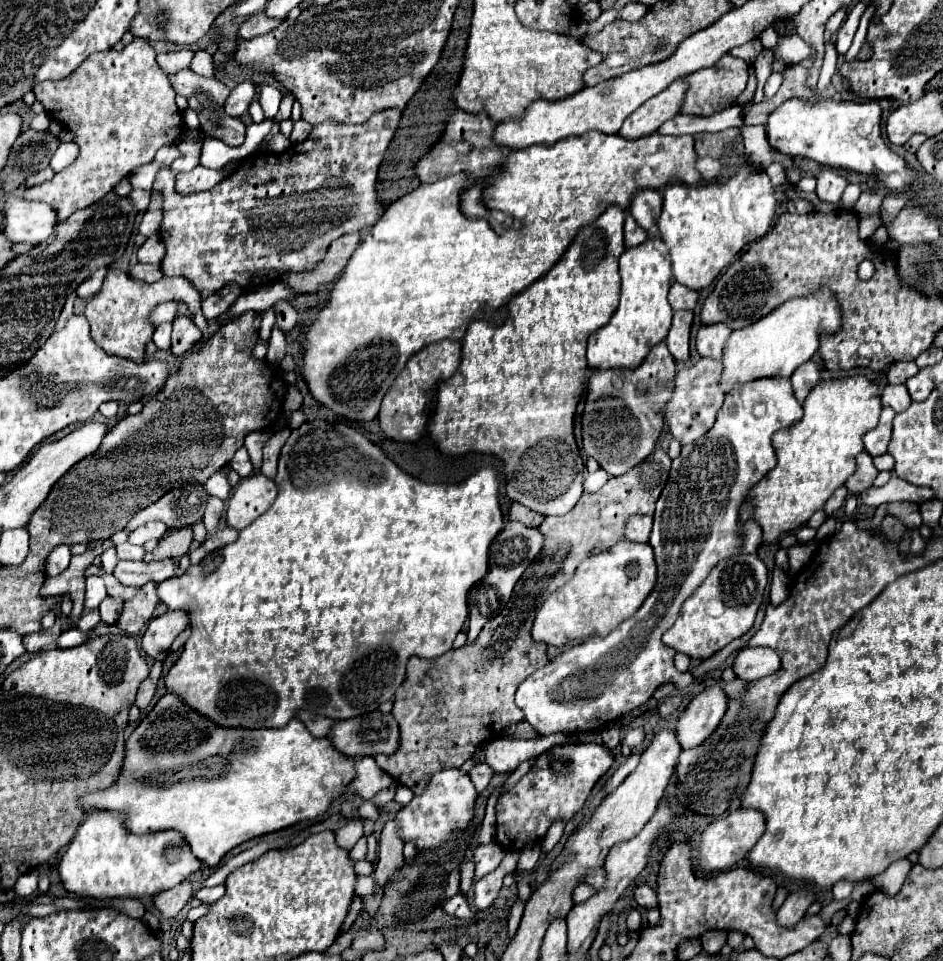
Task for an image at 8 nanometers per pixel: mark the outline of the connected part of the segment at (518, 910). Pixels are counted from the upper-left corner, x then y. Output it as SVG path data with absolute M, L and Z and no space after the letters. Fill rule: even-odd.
M517 899L517 901L511 905L511 909L509 909L509 923L507 923L507 927L509 927L509 935L511 935L511 937L513 937L513 933L515 933L517 927L519 927L519 921L521 921L521 915L523 915L523 907L525 907L525 901Z

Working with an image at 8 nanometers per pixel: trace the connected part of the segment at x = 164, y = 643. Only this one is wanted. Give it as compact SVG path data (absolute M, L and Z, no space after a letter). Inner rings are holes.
M181 609L165 611L163 615L151 619L141 639L141 647L145 655L153 661L163 661L171 649L171 643L187 625L189 625L189 617Z

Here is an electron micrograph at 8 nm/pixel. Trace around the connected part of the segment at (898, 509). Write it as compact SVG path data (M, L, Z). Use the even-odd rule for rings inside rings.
M907 501L890 503L887 513L897 517L908 529L918 529L922 525L918 504Z

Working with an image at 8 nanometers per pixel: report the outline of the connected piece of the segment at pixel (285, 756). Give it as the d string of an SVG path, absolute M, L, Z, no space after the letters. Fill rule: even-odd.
M167 693L131 733L119 781L105 791L87 795L83 799L83 809L125 811L127 827L137 835L179 829L187 837L195 857L209 867L217 867L233 847L249 839L281 831L327 813L333 801L349 793L349 783L353 779L355 759L339 753L329 739L313 737L297 717L283 729L219 729L217 725L211 725L207 717L193 713L193 709L183 705L179 697ZM329 771L343 775L343 791L327 793L323 789L321 779Z

